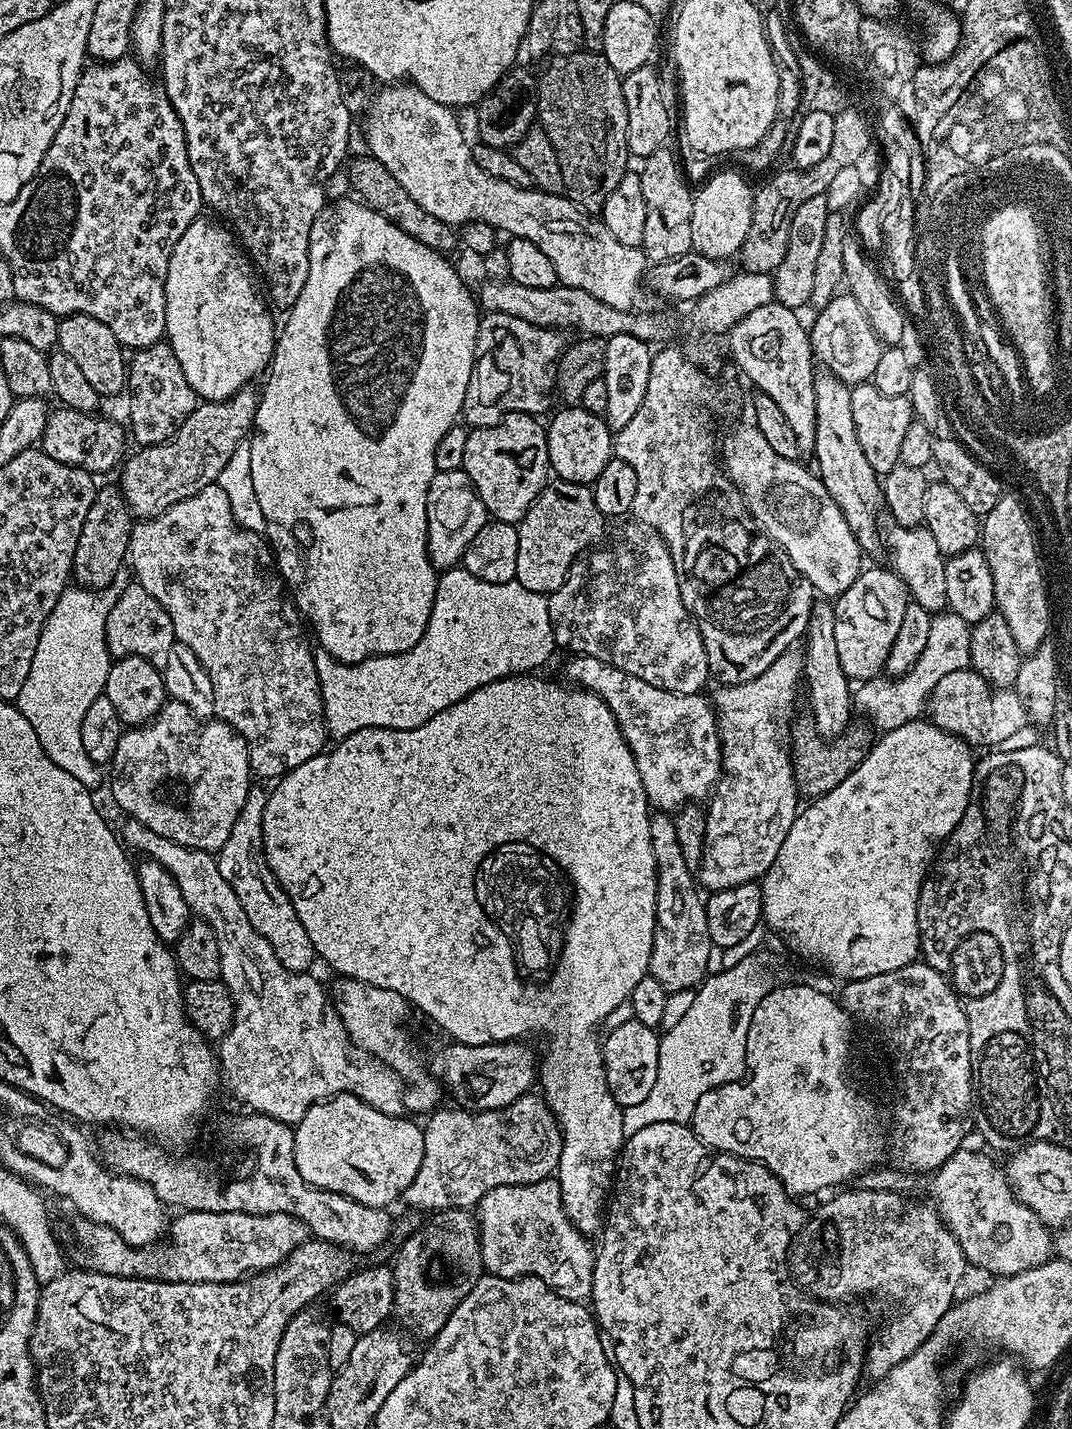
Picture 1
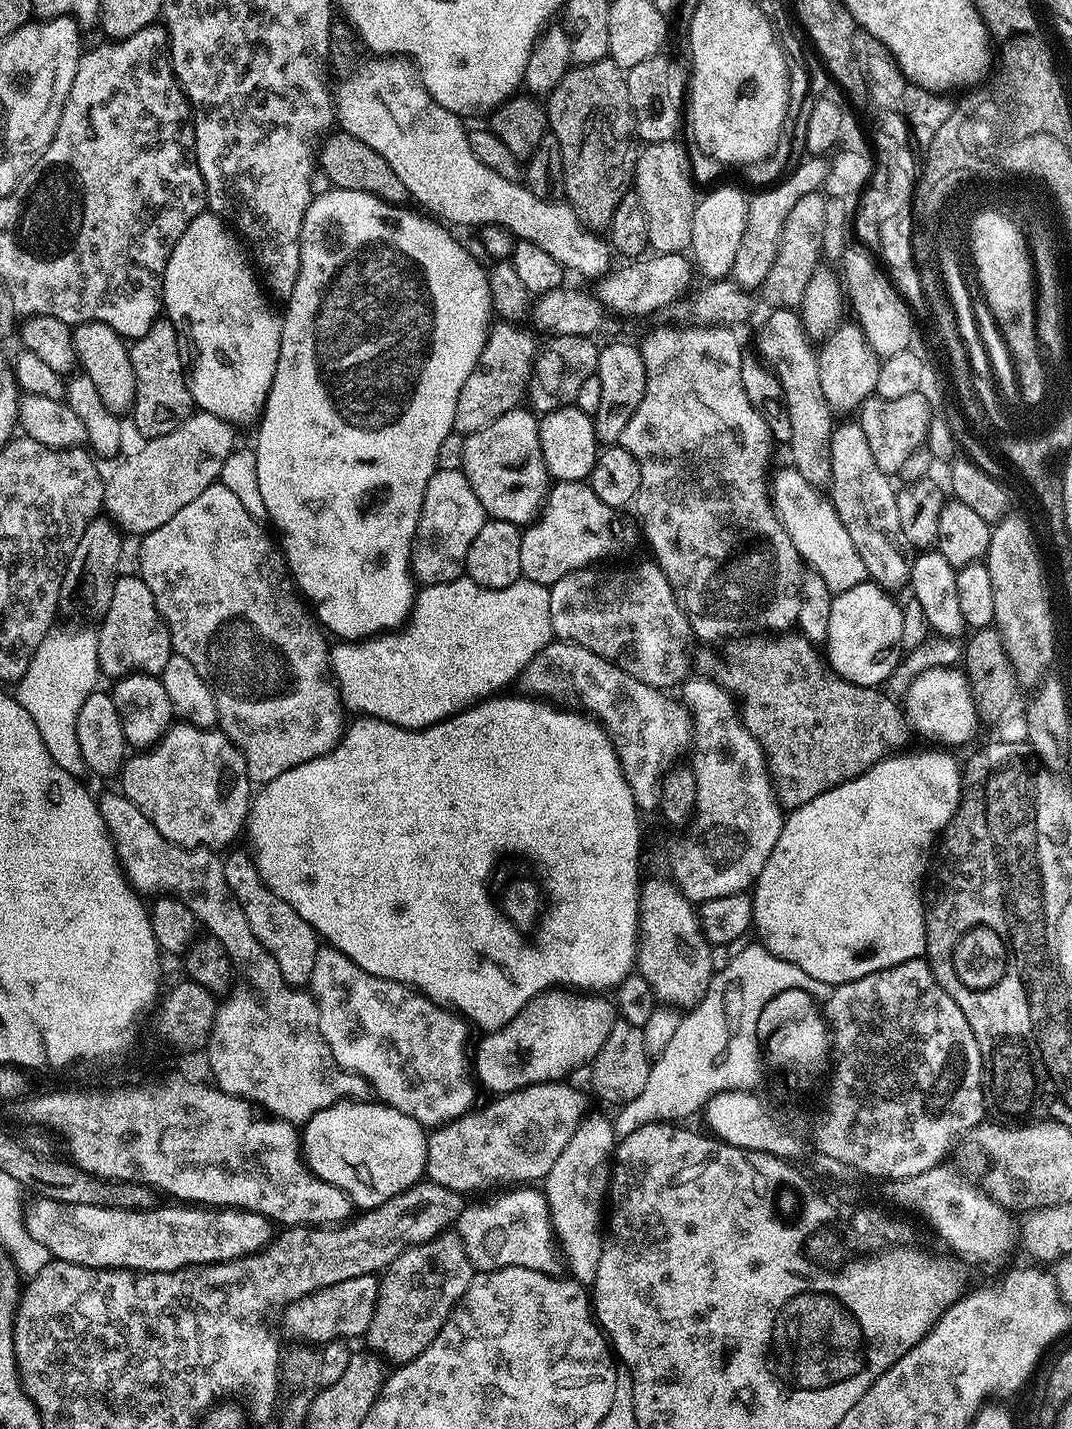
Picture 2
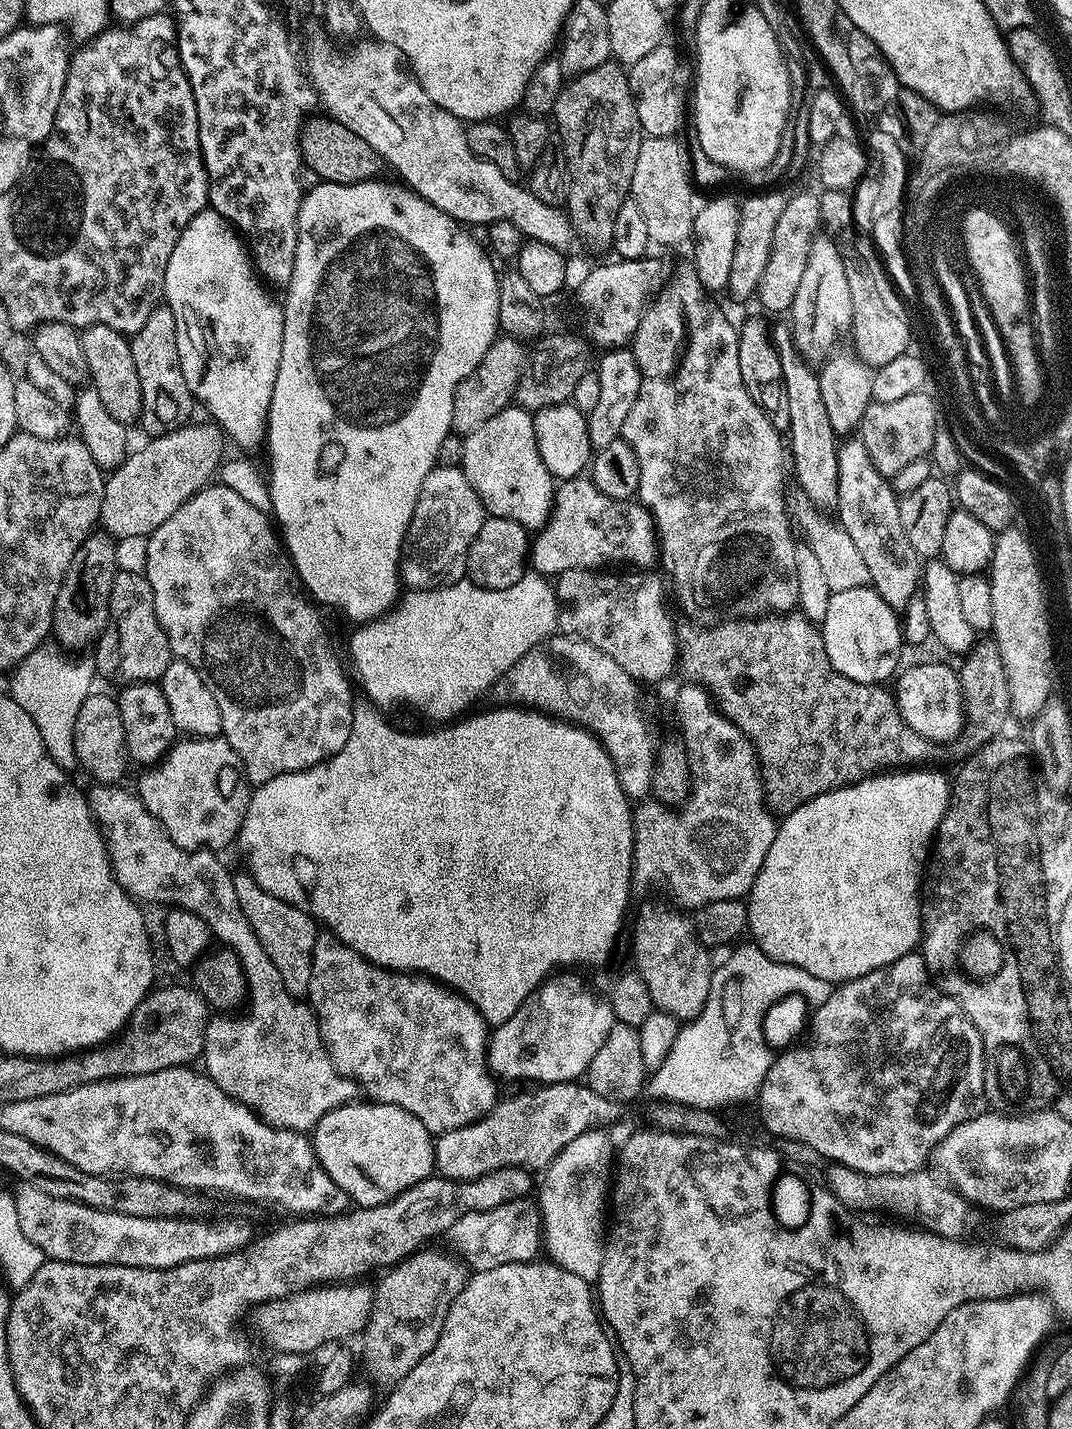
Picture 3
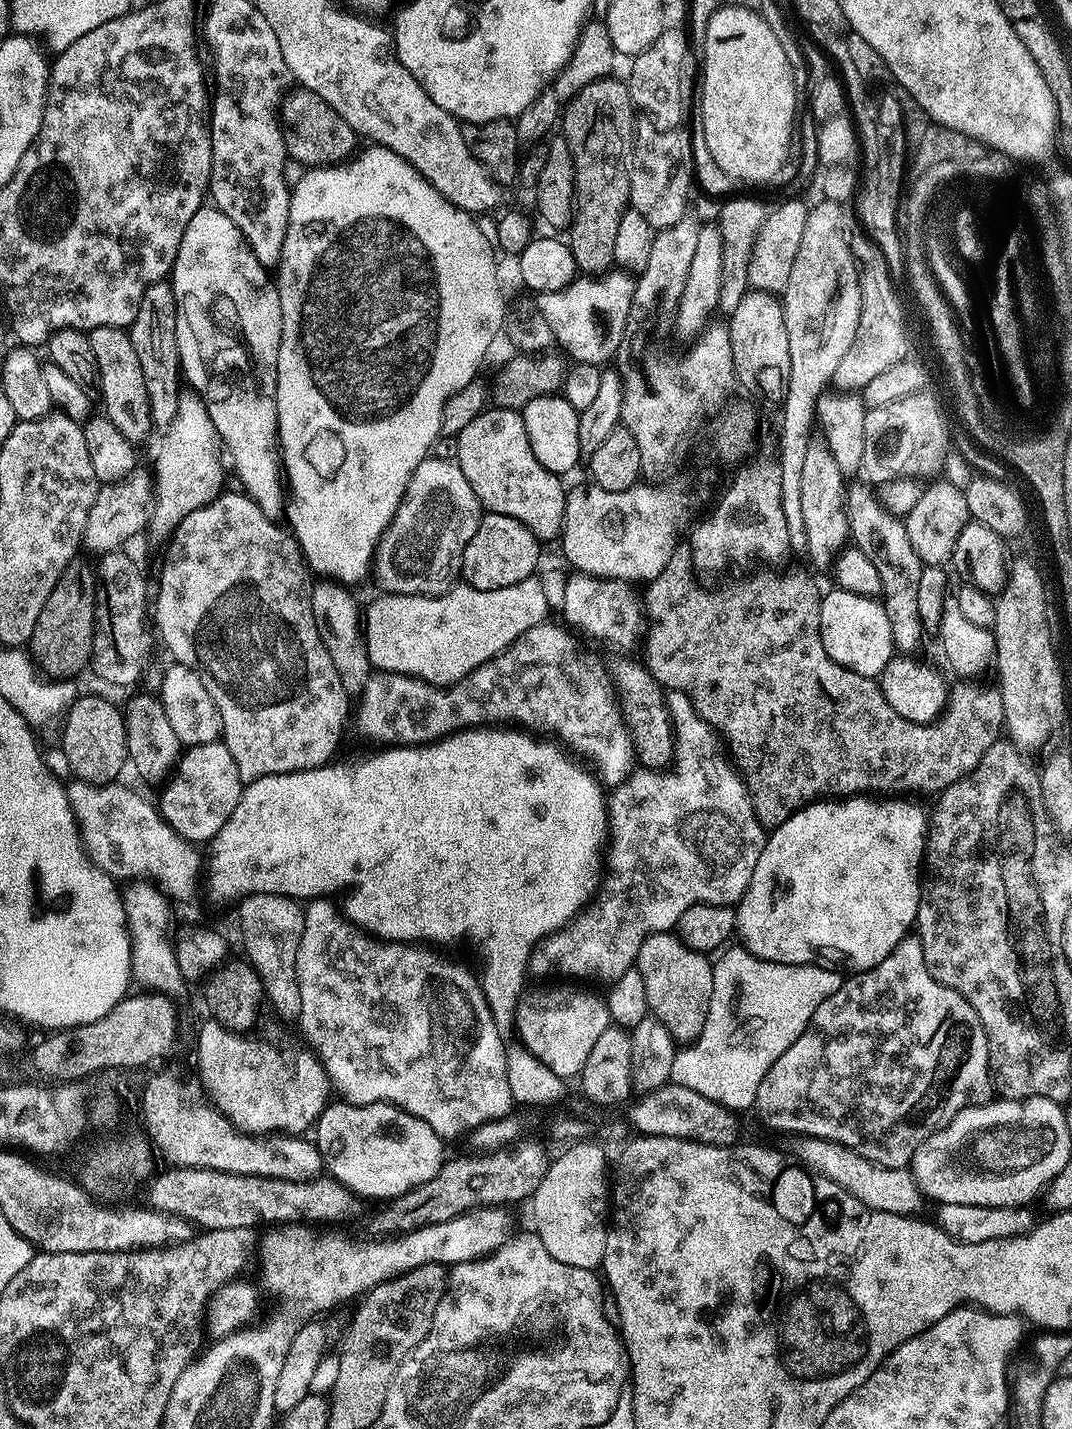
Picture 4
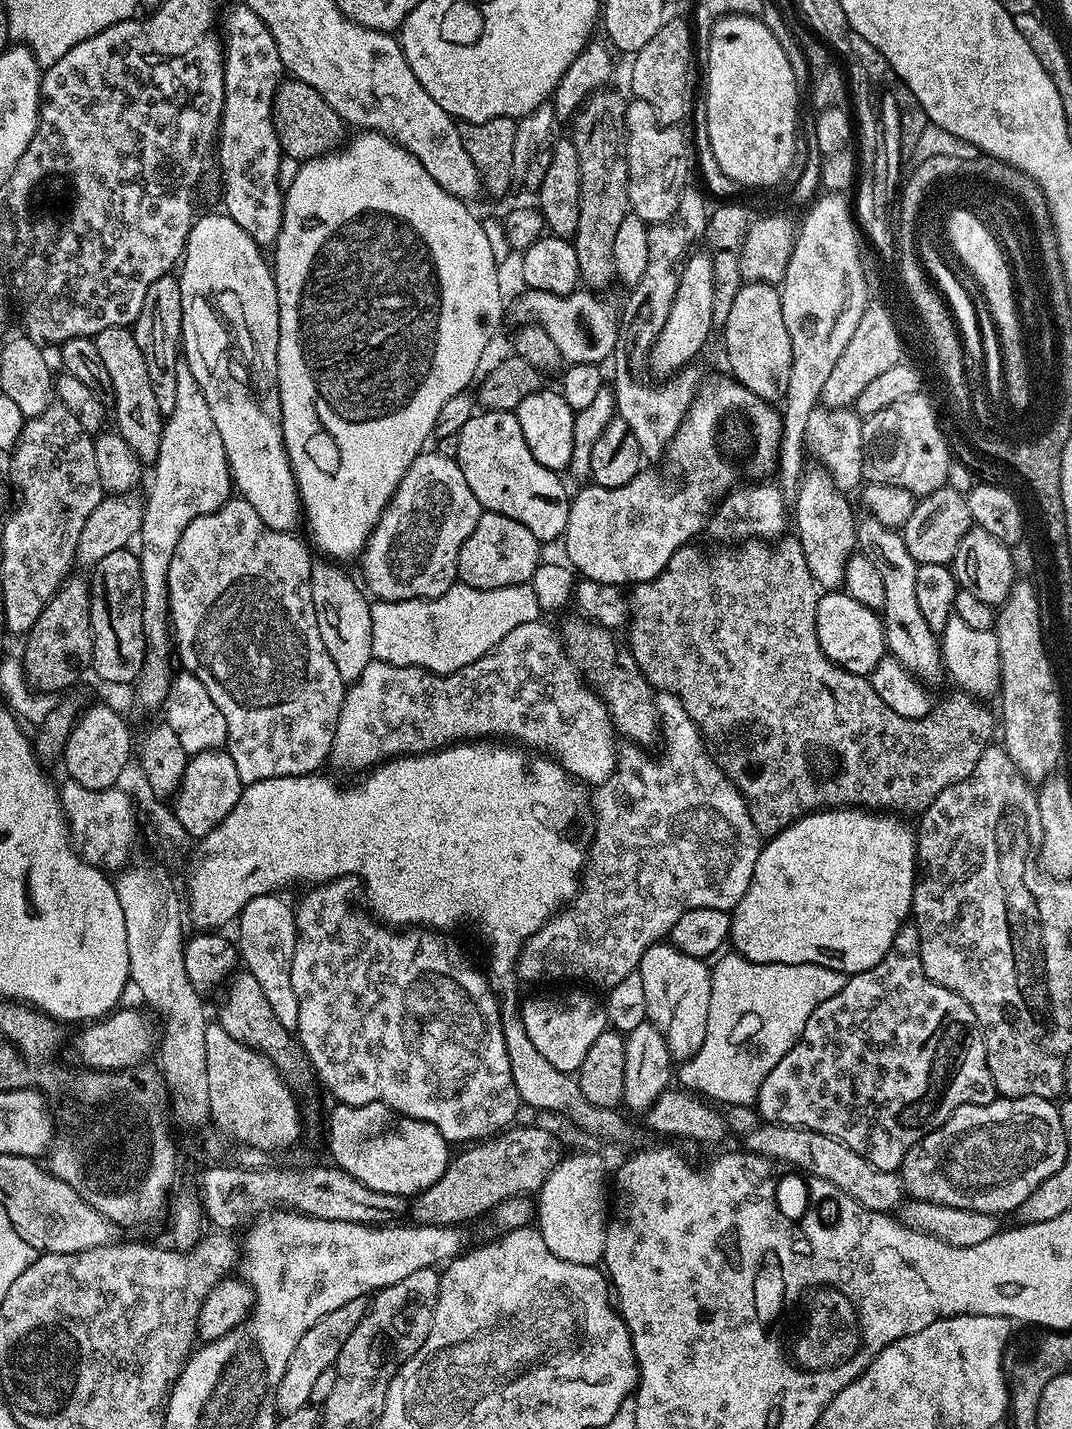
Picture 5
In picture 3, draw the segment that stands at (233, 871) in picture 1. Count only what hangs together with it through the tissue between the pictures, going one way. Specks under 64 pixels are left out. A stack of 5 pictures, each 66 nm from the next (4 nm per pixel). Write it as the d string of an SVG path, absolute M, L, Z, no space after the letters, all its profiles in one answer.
M237 871L232 881L234 894L238 894L238 906L242 906L258 942L262 942L266 954L270 954L270 962L278 966L278 974L282 974L286 990L291 996L303 997L310 986L312 950L318 935L317 921L300 908L282 902L274 898L274 894L262 890L262 886L258 886L258 882L254 882L254 878L247 871Z

